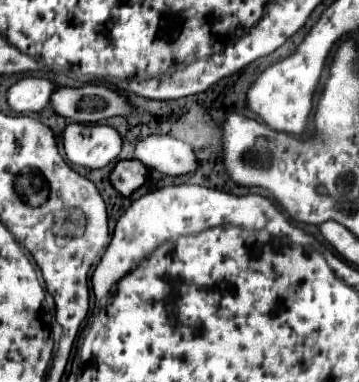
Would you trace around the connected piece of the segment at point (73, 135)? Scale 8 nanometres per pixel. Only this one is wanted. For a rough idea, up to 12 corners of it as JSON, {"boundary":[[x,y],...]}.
{"boundary":[[70,123],[72,165],[102,169],[122,151],[108,125]]}

